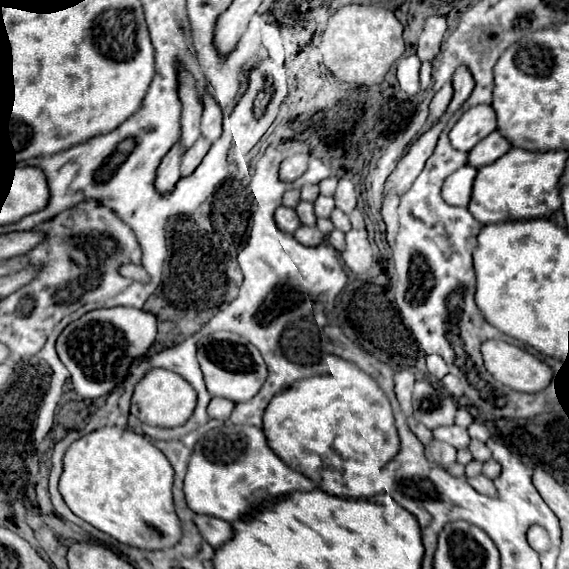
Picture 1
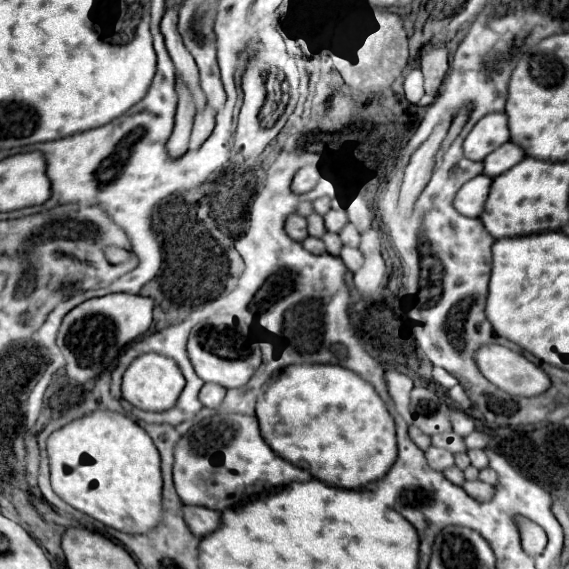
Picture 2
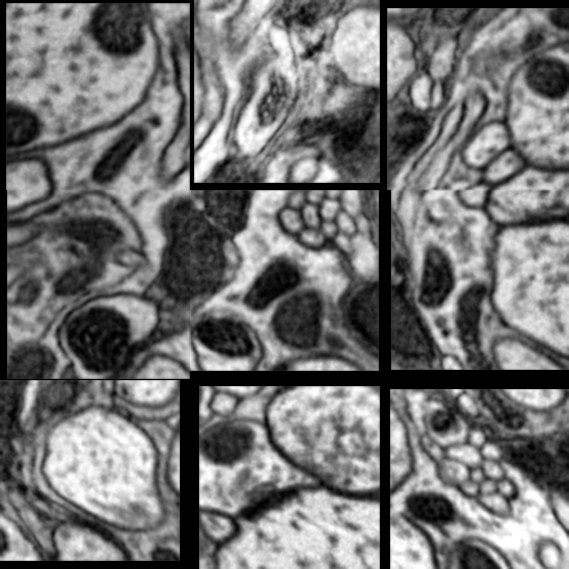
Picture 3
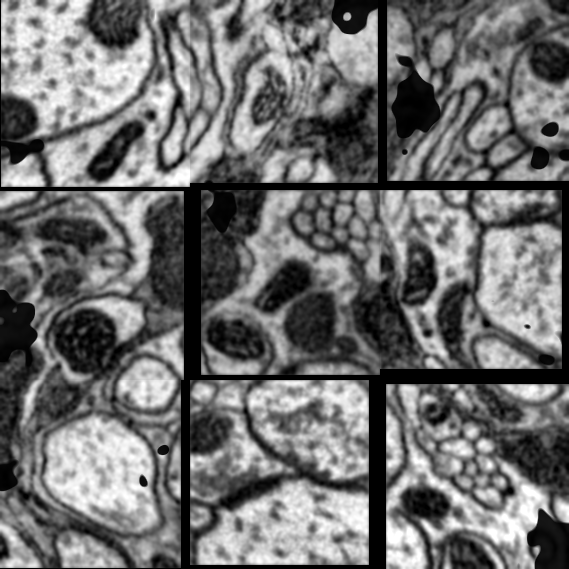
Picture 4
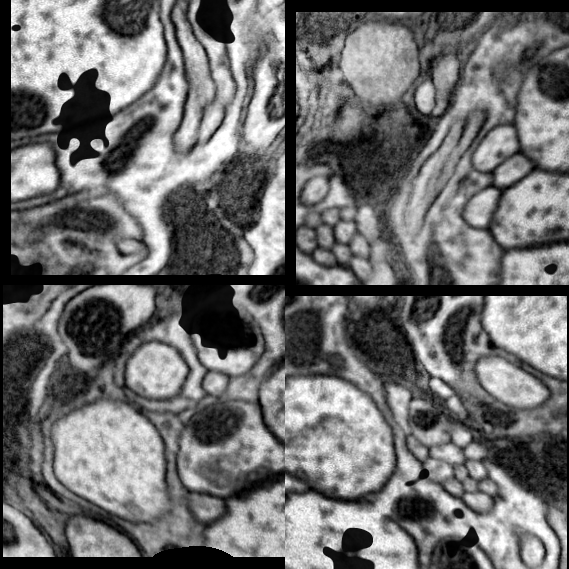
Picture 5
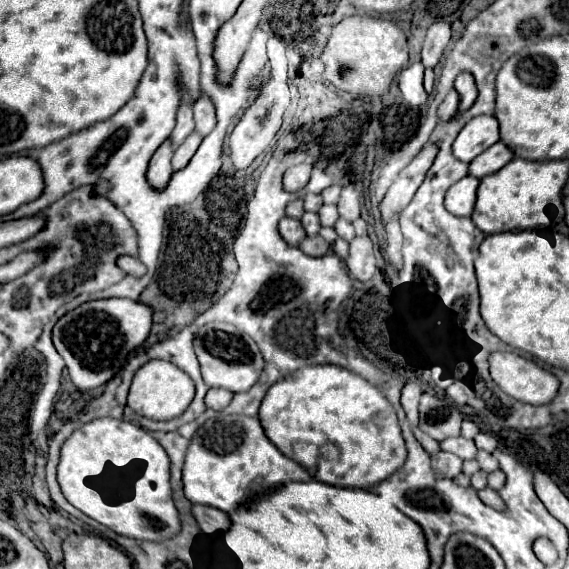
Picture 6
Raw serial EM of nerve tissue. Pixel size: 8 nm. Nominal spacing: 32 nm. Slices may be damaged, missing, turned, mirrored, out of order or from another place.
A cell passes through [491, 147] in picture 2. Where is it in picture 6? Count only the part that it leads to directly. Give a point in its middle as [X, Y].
[480, 134]

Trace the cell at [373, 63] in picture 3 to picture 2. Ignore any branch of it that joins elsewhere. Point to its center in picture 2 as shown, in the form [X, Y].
[370, 48]

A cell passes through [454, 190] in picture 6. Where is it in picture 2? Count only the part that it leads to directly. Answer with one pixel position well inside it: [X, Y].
[471, 199]

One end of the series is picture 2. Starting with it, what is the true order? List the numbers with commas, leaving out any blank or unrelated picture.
2, 5, 4, 3, 1, 6

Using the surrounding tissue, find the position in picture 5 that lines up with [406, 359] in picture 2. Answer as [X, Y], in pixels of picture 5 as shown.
[404, 370]

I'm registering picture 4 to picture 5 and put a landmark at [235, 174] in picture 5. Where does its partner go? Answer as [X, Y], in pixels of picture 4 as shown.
[222, 177]

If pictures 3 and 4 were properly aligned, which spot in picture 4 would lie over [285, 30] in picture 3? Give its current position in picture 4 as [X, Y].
[279, 30]

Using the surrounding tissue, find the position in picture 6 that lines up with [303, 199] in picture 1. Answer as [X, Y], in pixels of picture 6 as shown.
[308, 209]

